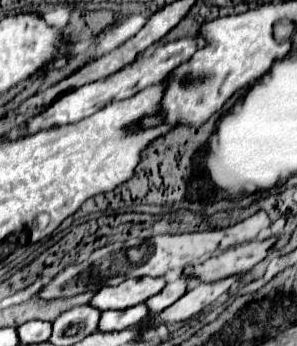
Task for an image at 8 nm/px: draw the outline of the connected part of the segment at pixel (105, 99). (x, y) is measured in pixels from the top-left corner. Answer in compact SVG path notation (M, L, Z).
M194 35L194 37L182 37L182 39L176 39L176 41L170 41L166 45L158 45L154 49L154 53L150 57L144 57L144 59L138 59L134 61L132 65L124 67L122 71L110 75L108 79L104 81L96 81L96 83L90 83L90 85L84 85L80 89L74 89L66 95L62 95L56 103L52 103L52 107L48 107L46 111L42 111L42 115L34 117L26 131L32 133L32 131L38 131L38 129L48 129L52 125L68 125L68 123L74 123L78 119L84 119L84 117L90 117L94 115L96 111L100 111L102 107L106 107L108 103L112 101L122 101L122 99L128 99L132 95L136 95L138 91L150 87L150 85L156 85L156 83L162 83L178 65L186 63L194 51L202 49L206 45L206 41L200 37L200 35Z

